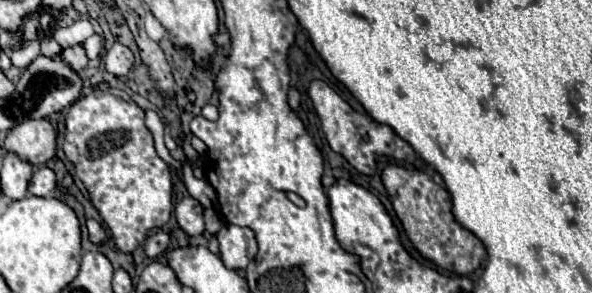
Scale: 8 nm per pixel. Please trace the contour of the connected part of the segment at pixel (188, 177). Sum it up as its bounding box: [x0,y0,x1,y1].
[183,157,215,208]

